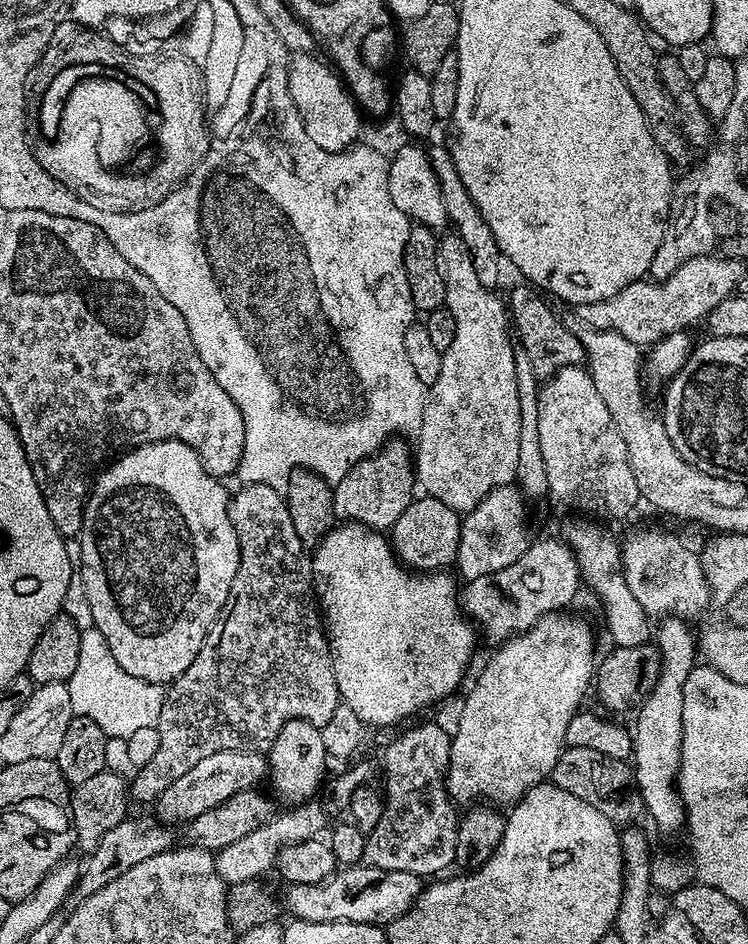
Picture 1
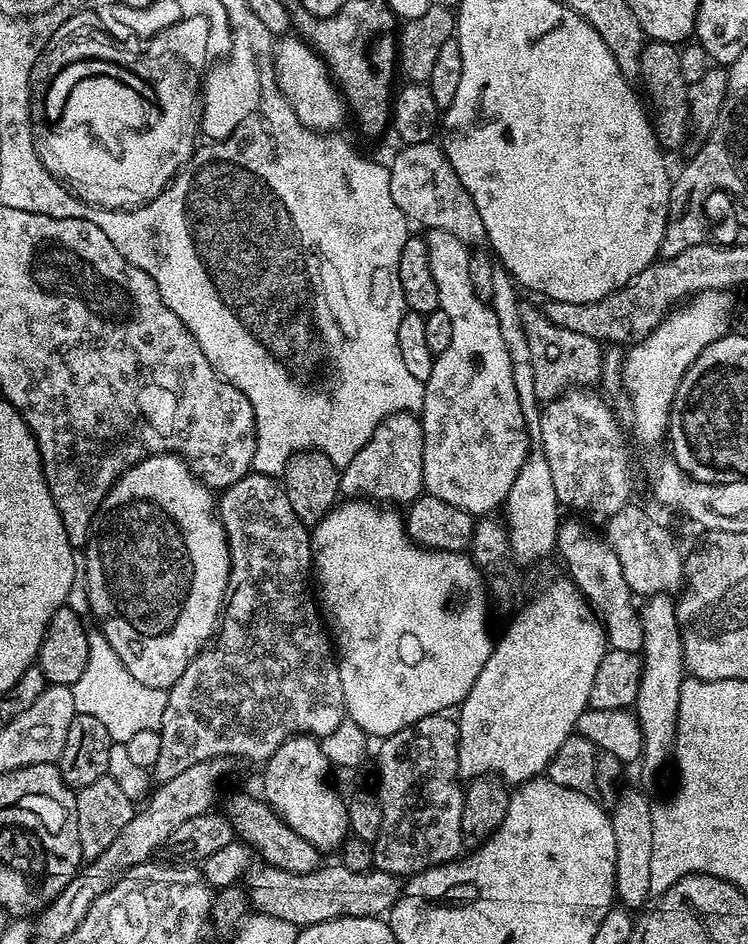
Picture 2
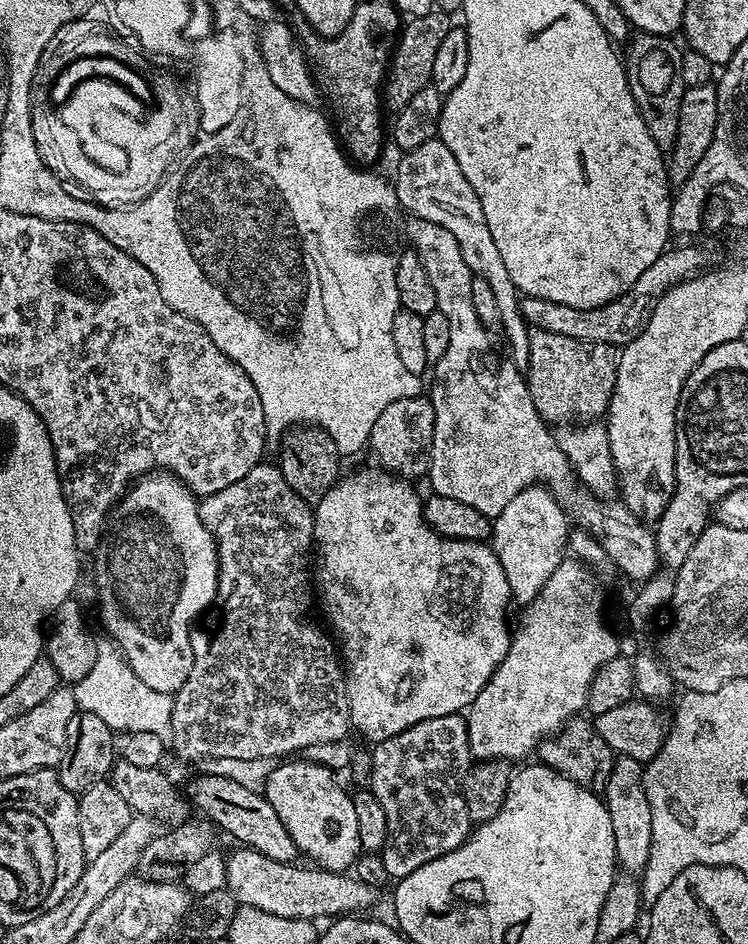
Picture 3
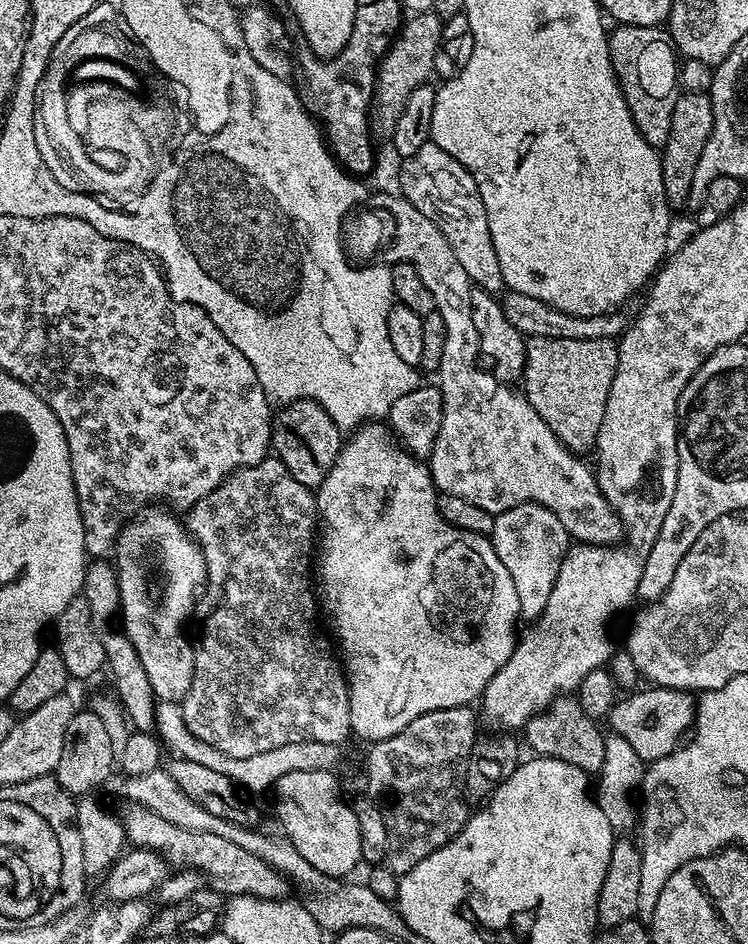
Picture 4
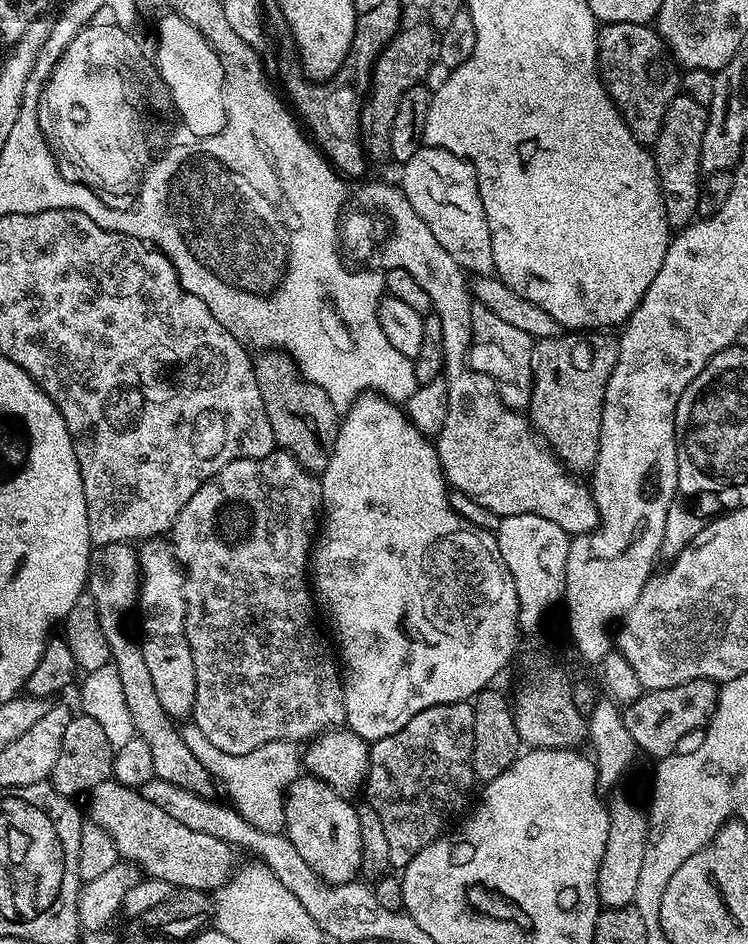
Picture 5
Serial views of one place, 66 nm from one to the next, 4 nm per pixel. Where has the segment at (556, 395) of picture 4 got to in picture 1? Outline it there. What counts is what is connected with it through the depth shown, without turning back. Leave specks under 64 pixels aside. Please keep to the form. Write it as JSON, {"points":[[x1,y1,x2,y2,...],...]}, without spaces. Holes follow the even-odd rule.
{"points":[[520,282,520,285,506,296,506,307,514,325,515,335,518,337,519,347,524,348,526,354,530,354,530,366,534,374,538,378,549,378,564,367,583,365,586,357,579,335,575,331,572,333,556,317,555,310,543,298,545,299,535,287]]}

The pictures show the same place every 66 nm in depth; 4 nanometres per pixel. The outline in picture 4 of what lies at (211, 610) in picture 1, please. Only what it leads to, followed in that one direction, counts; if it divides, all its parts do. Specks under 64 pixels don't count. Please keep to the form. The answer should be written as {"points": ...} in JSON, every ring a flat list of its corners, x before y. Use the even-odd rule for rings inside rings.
{"points":[[149,506,139,516,132,517,120,529,114,541,114,567,118,586,120,587,119,615,124,616,122,631,131,639,138,658,142,660,142,667,146,670,146,678,150,678,150,686,154,690,157,701,183,702,190,690,190,682,194,674,196,653,193,641,184,637,184,620,191,614,192,604,196,600,196,591,200,583,210,576,208,563,204,560,204,552,199,544,192,539,181,517,165,510,160,506]]}

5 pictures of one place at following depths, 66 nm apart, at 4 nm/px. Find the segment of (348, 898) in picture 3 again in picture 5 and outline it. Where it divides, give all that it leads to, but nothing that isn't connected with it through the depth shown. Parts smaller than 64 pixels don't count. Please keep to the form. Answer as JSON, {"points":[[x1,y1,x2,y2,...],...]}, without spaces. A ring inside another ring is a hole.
{"points":[[110,779,98,782,98,786,94,786,91,792,87,793,87,800,88,812,92,815,89,816,91,823,102,826,102,830,106,830,110,838,114,838,114,846,118,850,120,859,135,864,145,877,162,878,162,882,170,882,173,889,197,888,212,894,232,876,234,871,232,845,222,842,222,838,213,838,211,834,201,834,199,830,190,830,190,826,182,826,182,822,170,818,166,810,154,806,154,802,146,802,146,798,137,789,127,788]]}

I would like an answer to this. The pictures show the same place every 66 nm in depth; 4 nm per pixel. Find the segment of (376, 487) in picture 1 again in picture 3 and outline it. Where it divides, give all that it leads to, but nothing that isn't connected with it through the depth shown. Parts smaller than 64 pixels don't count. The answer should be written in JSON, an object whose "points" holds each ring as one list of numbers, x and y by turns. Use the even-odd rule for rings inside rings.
{"points":[[425,395,414,398,398,396,374,422,367,447,372,448,372,456,383,471,401,477,409,482,423,479,428,472,429,453,432,450,434,436,434,408,432,401]]}

